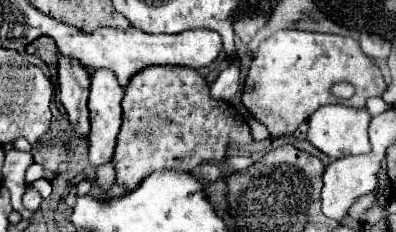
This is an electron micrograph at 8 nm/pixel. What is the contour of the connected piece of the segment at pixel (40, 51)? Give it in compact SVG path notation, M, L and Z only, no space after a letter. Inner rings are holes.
M50 36L36 38L34 42L30 42L26 46L26 54L42 58L52 68L52 82L56 82L56 54L58 54L58 48L56 48L54 38L50 38Z

